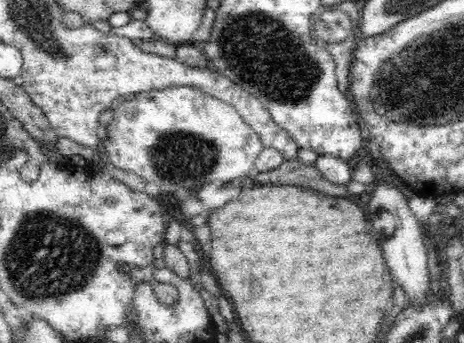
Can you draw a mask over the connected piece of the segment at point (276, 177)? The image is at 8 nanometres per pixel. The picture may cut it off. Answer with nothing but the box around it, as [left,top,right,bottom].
[245,159,353,197]

